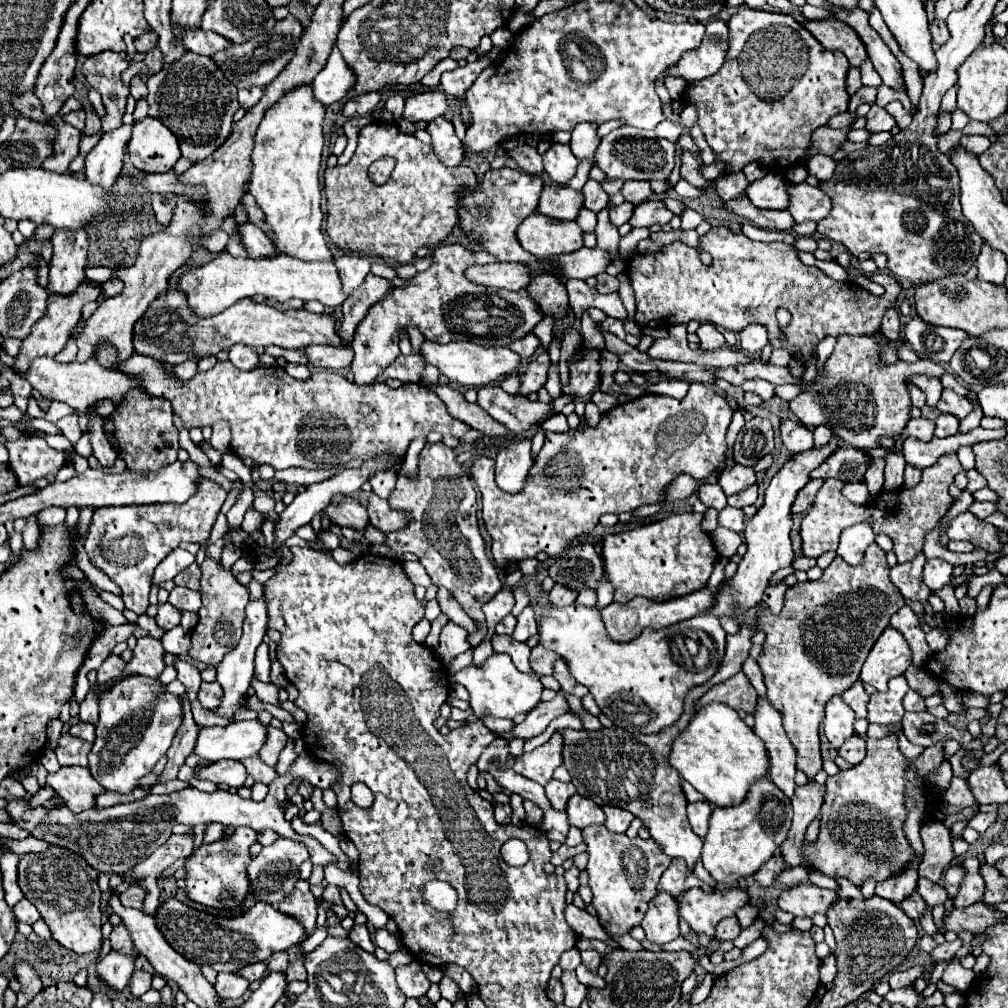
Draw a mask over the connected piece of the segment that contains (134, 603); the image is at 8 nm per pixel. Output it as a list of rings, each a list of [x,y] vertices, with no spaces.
[[[201,477],[197,481],[195,495],[179,505],[127,505],[95,509],[85,545],[89,561],[119,585],[125,607],[141,615],[149,607],[151,571],[167,557],[169,551],[179,547],[179,543],[205,543],[225,497],[227,491],[221,485]]]

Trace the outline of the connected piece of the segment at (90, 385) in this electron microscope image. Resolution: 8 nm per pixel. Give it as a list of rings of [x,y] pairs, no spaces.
[[[37,357],[31,361],[27,373],[23,373],[23,377],[33,385],[33,389],[37,389],[43,397],[47,397],[49,401],[65,401],[69,407],[73,407],[75,411],[79,411],[79,427],[84,433],[88,424],[88,416],[85,411],[89,405],[93,405],[99,399],[113,399],[115,403],[119,403],[119,399],[123,399],[123,395],[131,389],[135,389],[135,383],[131,383],[131,379],[127,379],[127,375],[115,375],[115,371],[107,371],[103,367],[99,367],[99,363],[95,359],[89,359],[85,363],[57,363],[53,357]]]

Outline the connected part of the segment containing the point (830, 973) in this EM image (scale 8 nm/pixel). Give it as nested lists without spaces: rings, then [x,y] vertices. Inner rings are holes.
[[[830,955],[821,961],[819,968],[820,981],[826,985],[828,982],[832,982],[837,974],[836,959],[833,955]]]

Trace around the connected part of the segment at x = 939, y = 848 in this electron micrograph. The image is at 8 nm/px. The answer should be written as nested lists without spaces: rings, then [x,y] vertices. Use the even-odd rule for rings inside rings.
[[[935,821],[935,823],[925,823],[921,827],[921,839],[925,855],[919,865],[919,875],[933,883],[939,883],[943,871],[949,867],[951,859],[955,857],[951,851],[951,833],[941,821]]]

